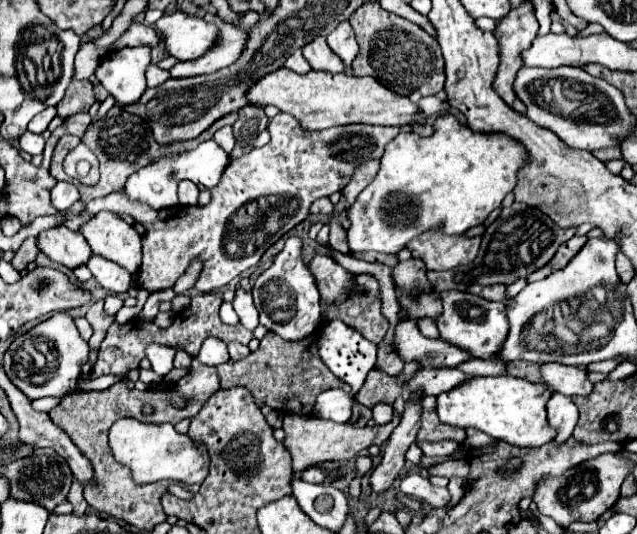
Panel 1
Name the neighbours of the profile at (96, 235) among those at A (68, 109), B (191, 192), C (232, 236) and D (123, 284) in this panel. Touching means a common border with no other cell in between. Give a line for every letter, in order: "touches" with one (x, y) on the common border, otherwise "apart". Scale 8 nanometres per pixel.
A: apart
B: apart
C: touches (141, 254)
D: touches (113, 261)

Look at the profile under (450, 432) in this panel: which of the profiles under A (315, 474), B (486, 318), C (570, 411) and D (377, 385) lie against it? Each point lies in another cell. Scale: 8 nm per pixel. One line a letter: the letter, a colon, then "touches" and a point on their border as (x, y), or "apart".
A: apart
B: apart
C: apart
D: apart

